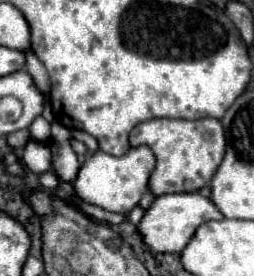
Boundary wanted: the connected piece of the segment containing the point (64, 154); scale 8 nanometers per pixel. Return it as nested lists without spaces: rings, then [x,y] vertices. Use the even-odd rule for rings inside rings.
[[[53,121],[51,123],[51,135],[53,135],[53,145],[51,145],[51,153],[53,153],[53,167],[55,167],[55,175],[61,181],[73,183],[75,175],[79,173],[79,159],[75,155],[75,151],[69,145],[71,139],[71,131],[67,127],[63,127],[61,123]]]

